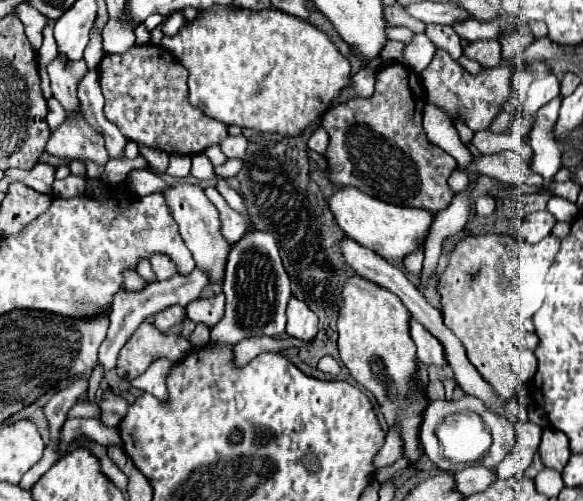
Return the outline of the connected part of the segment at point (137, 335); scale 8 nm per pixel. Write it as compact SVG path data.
M144 321L122 347L116 371L122 379L132 381L134 377L142 375L152 361L162 357L170 361L180 361L182 357L186 357L188 349L192 347L186 337L176 333L164 335L162 331L156 331L152 323Z

